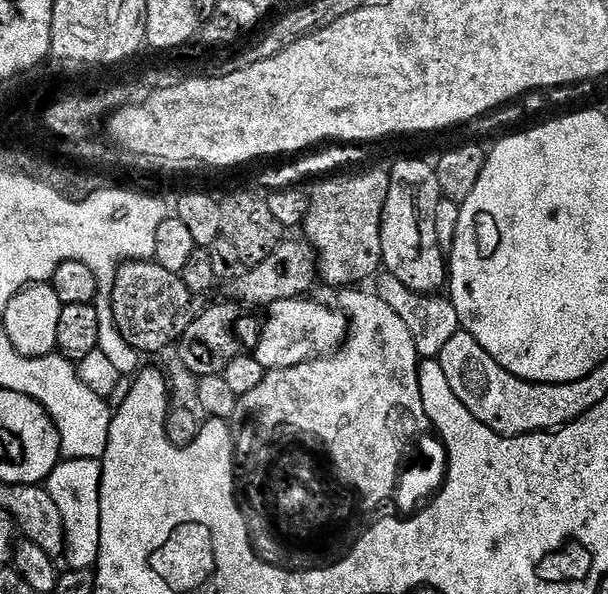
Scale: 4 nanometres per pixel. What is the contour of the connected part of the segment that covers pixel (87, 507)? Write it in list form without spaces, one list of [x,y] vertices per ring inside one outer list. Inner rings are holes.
[[[67,460],[49,475],[47,487],[55,507],[63,517],[65,531],[64,563],[75,570],[87,570],[96,565],[99,558],[99,494],[101,493],[100,460]]]

